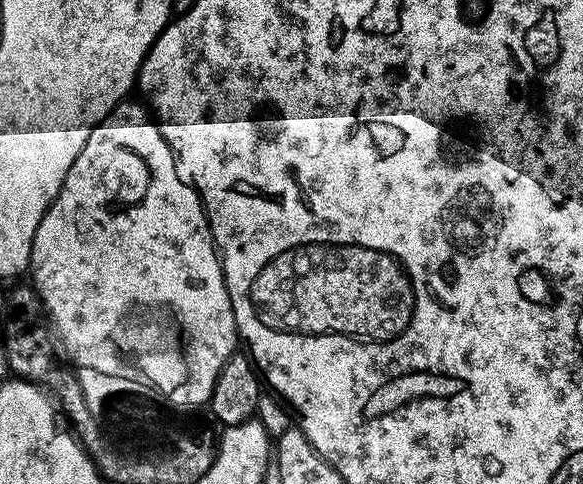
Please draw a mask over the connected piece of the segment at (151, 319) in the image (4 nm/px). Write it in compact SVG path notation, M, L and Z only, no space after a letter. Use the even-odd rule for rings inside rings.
M129 102L120 103L115 114L104 119L93 130L91 137L87 137L87 145L83 145L79 157L75 157L75 165L71 165L55 201L47 209L43 221L39 221L29 262L29 271L33 275L31 283L59 339L61 334L66 349L73 351L71 359L74 364L93 363L93 367L101 367L101 371L109 371L114 377L128 377L131 381L139 381L139 385L159 393L172 403L197 403L204 408L212 400L215 381L223 365L234 354L236 347L233 346L238 346L237 322L227 293L225 274L221 272L219 252L213 236L209 234L209 221L205 217L201 196L183 178L177 160L173 157L173 150L157 128L156 122L147 117L146 108L140 102Z

